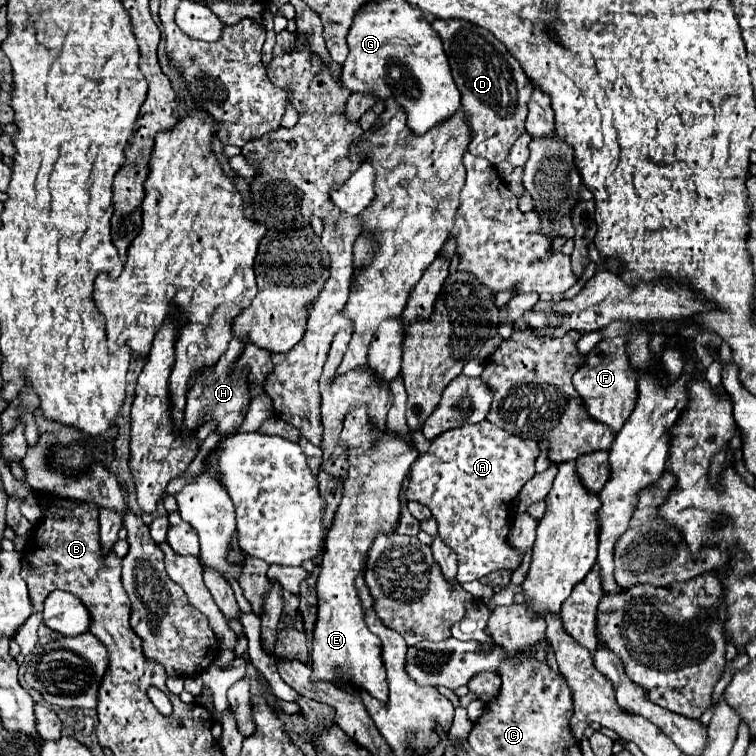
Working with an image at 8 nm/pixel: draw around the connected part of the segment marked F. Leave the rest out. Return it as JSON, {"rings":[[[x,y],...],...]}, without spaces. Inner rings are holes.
{"rings":[[[602,339],[584,359],[584,365],[574,373],[572,383],[580,397],[584,399],[584,407],[588,415],[600,423],[606,423],[612,433],[618,433],[626,419],[630,417],[636,399],[638,399],[638,371],[628,365],[626,339]]]}

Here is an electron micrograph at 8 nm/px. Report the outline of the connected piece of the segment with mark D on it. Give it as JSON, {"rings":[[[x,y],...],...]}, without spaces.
{"rings":[[[436,19],[432,29],[444,43],[452,77],[462,93],[462,111],[470,127],[468,151],[492,161],[492,165],[498,165],[508,157],[520,133],[526,131],[524,123],[528,115],[528,97],[532,97],[532,83],[518,61],[490,31],[456,19]]]}

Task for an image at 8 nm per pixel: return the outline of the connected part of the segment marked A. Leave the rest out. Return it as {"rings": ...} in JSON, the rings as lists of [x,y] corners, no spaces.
{"rings":[[[482,421],[442,433],[432,441],[428,453],[412,463],[412,479],[406,497],[408,501],[416,499],[430,507],[434,519],[438,521],[438,535],[458,553],[458,583],[482,579],[484,575],[498,569],[508,569],[512,573],[520,566],[522,553],[507,542],[508,529],[512,523],[512,503],[524,483],[534,477],[534,461],[538,455],[540,447],[536,441],[510,435],[504,429]]]}

